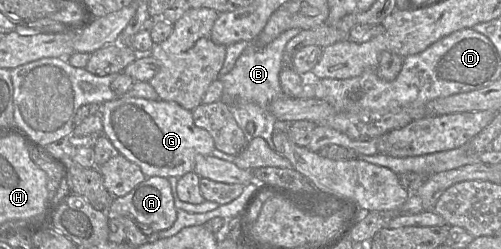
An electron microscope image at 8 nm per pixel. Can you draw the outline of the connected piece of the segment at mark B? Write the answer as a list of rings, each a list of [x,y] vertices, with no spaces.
[[[300,29],[287,30],[262,48],[250,44],[242,52],[233,69],[220,78],[223,83],[221,100],[228,106],[244,132],[247,143],[254,137],[261,137],[272,150],[277,150],[272,139],[277,118],[269,111],[269,105],[276,98],[283,96],[279,77],[283,67],[283,54],[287,43],[299,32]]]

